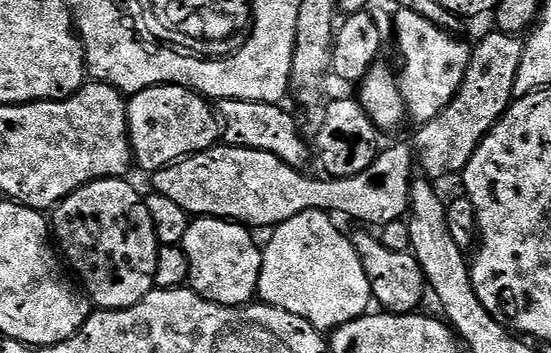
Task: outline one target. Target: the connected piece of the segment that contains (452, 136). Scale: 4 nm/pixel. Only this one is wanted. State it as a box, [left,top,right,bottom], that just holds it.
[412,30,524,182]

